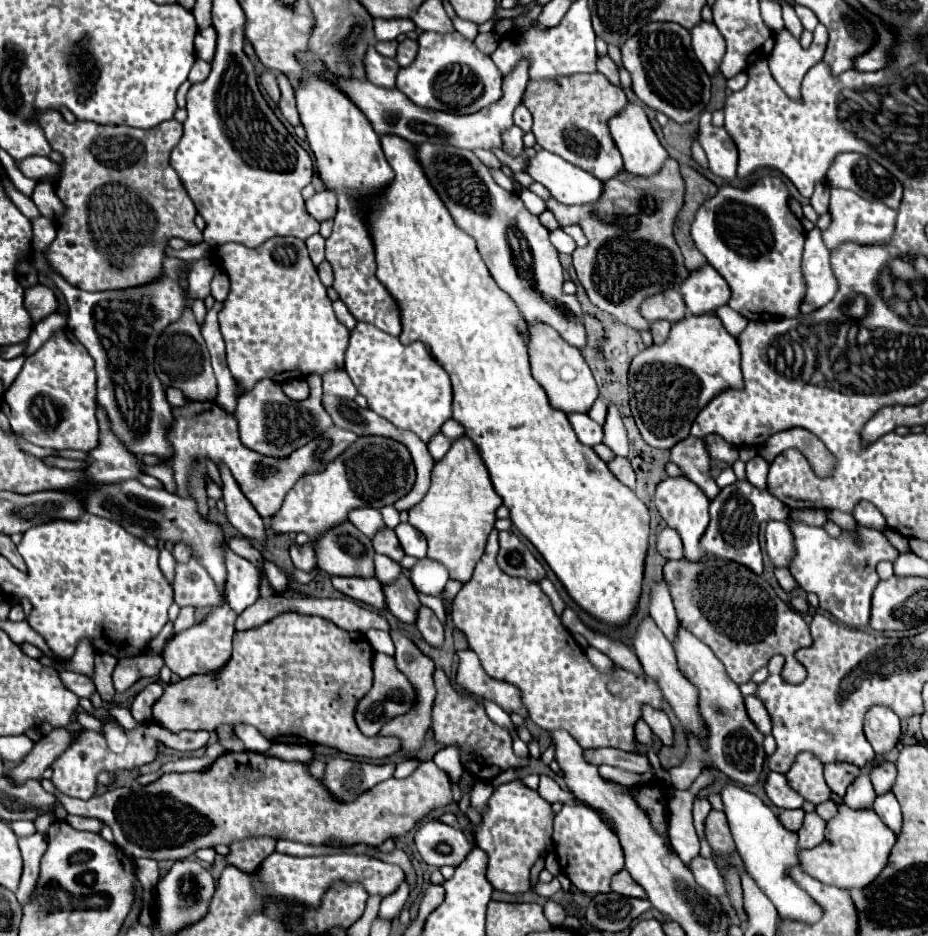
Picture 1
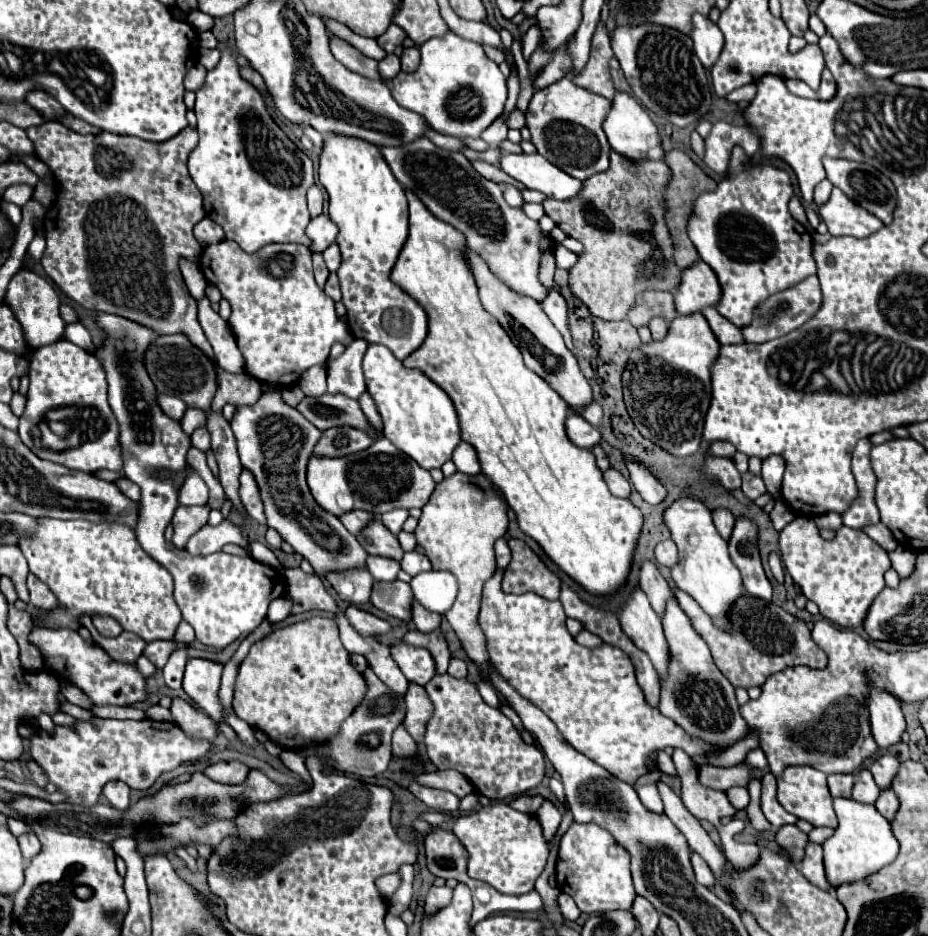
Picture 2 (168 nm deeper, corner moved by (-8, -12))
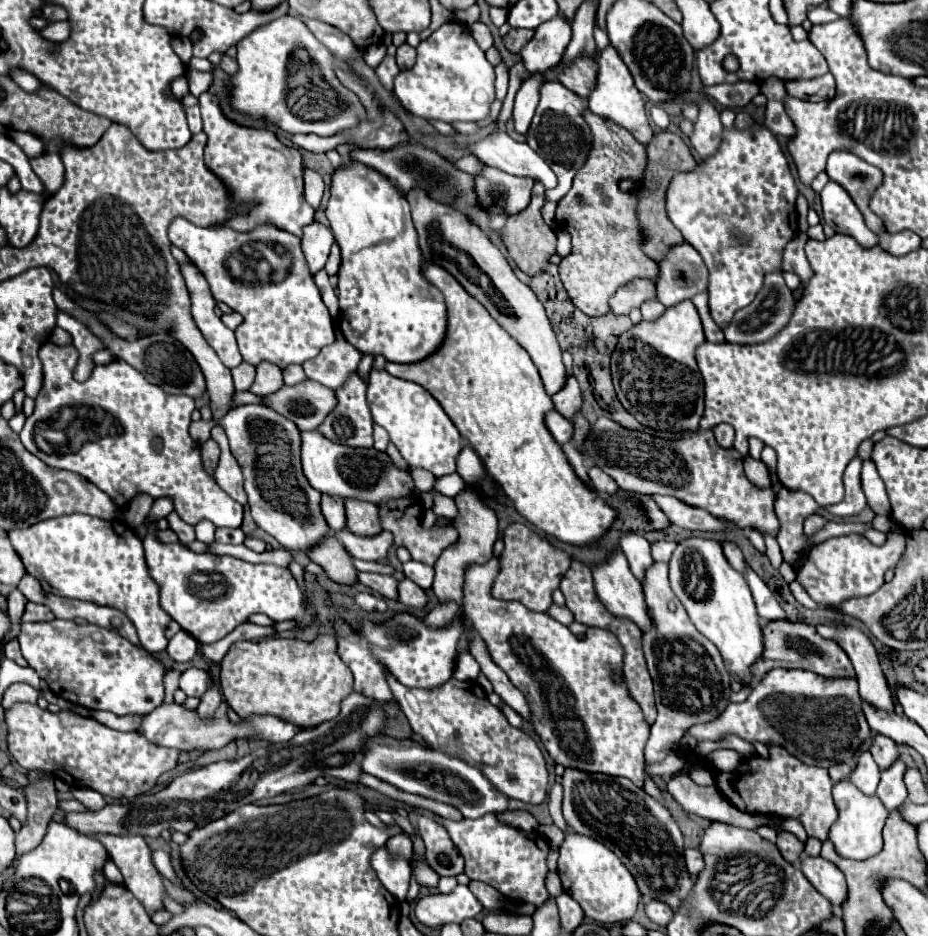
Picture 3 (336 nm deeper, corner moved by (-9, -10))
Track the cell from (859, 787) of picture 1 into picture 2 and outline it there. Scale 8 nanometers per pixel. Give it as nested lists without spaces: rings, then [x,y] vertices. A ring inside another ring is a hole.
[[[862,768],[858,772],[858,780],[854,782],[854,788],[852,788],[852,798],[858,800],[858,802],[864,802],[864,804],[874,804],[876,798],[880,794],[880,788],[876,786],[870,770]]]

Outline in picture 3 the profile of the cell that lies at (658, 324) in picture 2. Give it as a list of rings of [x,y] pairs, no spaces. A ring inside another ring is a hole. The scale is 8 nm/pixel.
[[[645,302],[643,306],[641,306],[641,314],[643,314],[643,320],[645,322],[655,322],[663,312],[665,312],[667,308],[661,304],[661,302]]]

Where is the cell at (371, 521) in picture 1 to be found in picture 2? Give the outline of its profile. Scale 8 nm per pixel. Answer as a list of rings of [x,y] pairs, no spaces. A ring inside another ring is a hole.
[[[352,510],[352,512],[346,512],[344,516],[340,516],[340,522],[344,524],[344,528],[348,528],[348,532],[352,534],[358,534],[360,528],[364,528],[364,524],[372,518],[372,514],[364,512],[364,510]]]

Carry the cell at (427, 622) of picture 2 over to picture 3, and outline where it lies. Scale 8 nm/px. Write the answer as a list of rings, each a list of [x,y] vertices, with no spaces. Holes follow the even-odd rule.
[[[403,580],[399,582],[399,600],[409,606],[409,608],[425,608],[427,606],[427,594],[423,588],[419,588],[415,582],[411,580]]]

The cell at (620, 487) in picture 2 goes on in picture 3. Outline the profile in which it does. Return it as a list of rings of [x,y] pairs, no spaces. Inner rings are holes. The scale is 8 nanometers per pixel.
[[[593,466],[593,468],[589,470],[589,478],[591,478],[595,490],[599,490],[603,496],[611,496],[611,494],[615,494],[617,488],[619,488],[617,482],[615,482],[609,474],[605,474],[599,466]]]

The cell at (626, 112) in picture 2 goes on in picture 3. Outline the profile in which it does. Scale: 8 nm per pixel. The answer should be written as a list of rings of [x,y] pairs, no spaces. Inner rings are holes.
[[[607,46],[599,60],[599,74],[597,74],[597,88],[593,90],[593,94],[589,94],[589,110],[609,122],[615,122],[617,126],[625,128],[627,132],[631,132],[631,136],[641,142],[641,144],[649,144],[653,140],[653,128],[649,126],[647,114],[645,114],[645,102],[641,92],[635,90],[633,78],[627,70],[627,66],[623,64],[623,60],[619,58],[619,54],[615,52],[613,46]]]

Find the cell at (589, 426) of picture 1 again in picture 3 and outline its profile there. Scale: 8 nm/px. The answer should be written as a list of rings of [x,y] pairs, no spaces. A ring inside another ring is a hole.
[[[557,410],[549,412],[545,416],[545,422],[549,424],[549,432],[553,434],[553,438],[561,444],[567,444],[573,440],[573,422],[563,418],[561,414],[557,414]]]

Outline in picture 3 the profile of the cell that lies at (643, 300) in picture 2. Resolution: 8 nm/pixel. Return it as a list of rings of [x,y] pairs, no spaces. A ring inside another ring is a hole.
[[[633,280],[629,282],[629,286],[623,286],[621,290],[617,290],[617,294],[609,300],[609,306],[615,314],[627,316],[633,308],[641,308],[643,302],[655,300],[655,298],[657,298],[657,292],[655,292],[653,280]]]

